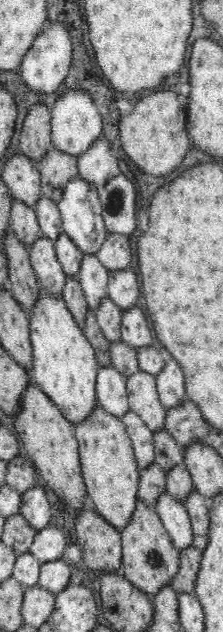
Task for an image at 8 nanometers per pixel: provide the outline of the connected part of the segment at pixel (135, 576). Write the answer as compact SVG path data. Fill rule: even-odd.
M139 496L132 521L121 532L121 544L122 567L120 572L132 582L132 585L136 586L136 589L144 592L148 597L155 597L162 586L170 584L171 579L175 578L180 565L179 551L174 547L172 539L163 527L155 507L145 505Z

